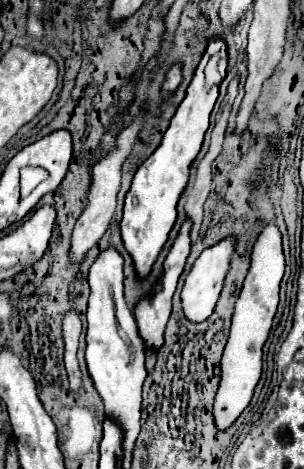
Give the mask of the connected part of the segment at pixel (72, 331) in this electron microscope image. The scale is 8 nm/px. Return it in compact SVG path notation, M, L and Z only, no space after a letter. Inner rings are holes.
M68 310L64 314L64 320L62 320L62 338L64 338L64 364L66 364L66 372L68 372L72 392L78 392L78 388L82 384L82 376L80 376L78 360L76 360L80 330L82 330L82 324L80 324L78 312Z

